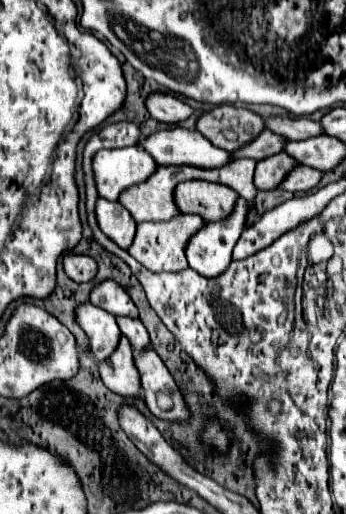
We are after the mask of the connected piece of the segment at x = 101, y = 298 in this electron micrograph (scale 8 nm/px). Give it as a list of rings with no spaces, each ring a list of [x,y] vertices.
[[[104,281],[90,293],[90,303],[96,307],[104,307],[104,311],[112,313],[114,317],[138,317],[136,305],[128,297],[128,293],[112,281]]]

